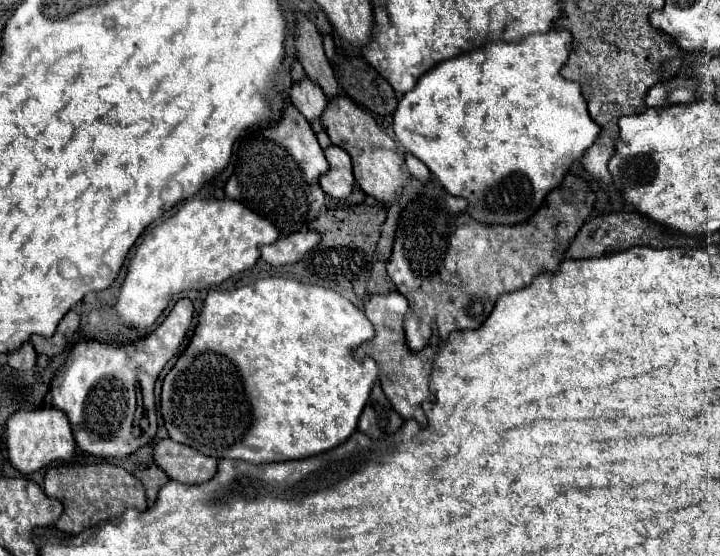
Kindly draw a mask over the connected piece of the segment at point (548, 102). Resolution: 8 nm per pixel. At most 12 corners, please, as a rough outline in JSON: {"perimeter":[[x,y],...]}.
{"perimeter":[[569,31],[439,63],[401,145],[485,225],[597,139]]}

